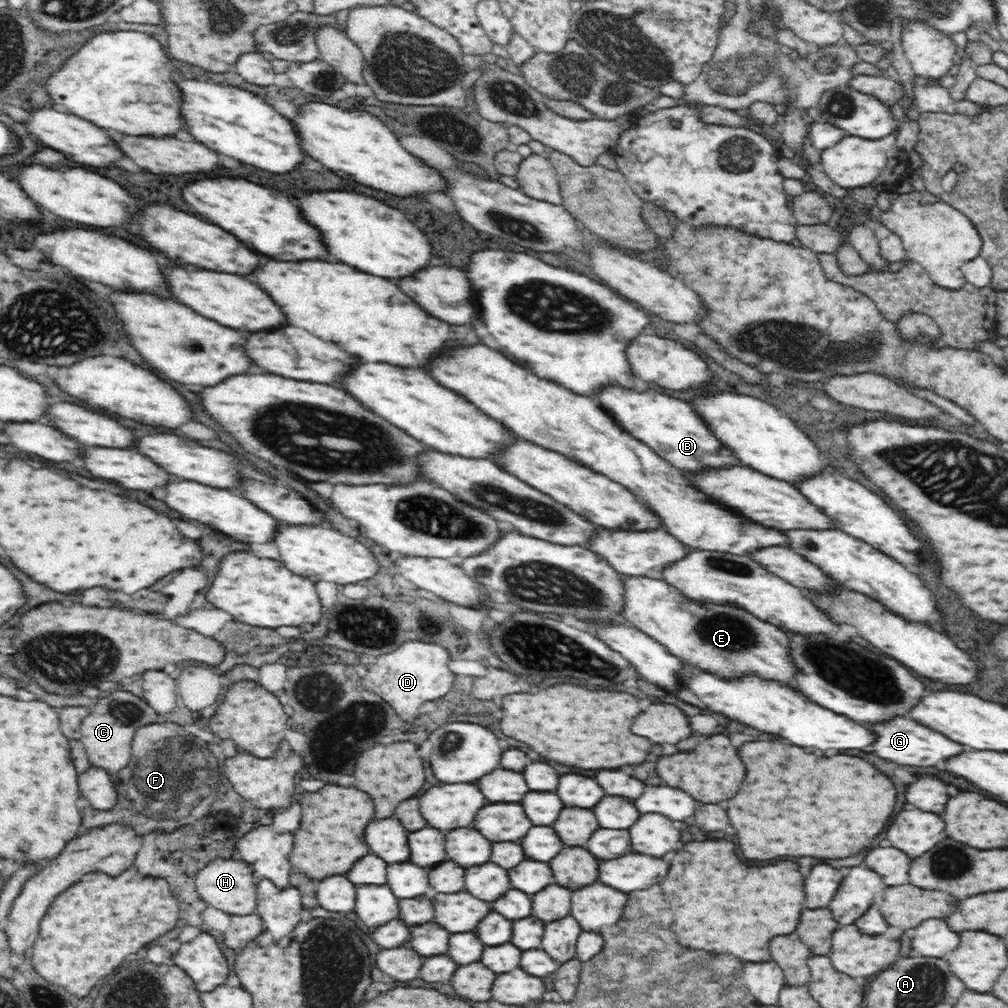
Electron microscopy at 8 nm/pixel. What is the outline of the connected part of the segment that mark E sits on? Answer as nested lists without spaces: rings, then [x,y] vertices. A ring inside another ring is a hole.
[[[622,576],[621,615],[631,626],[647,634],[674,656],[718,675],[734,676],[754,672],[788,684],[795,671],[786,658],[786,631],[746,614],[746,610],[714,604],[698,604],[682,598],[679,590],[666,586],[662,580],[642,576]]]

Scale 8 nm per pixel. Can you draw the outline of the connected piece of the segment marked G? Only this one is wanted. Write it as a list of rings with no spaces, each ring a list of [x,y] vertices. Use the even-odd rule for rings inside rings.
[[[898,715],[888,722],[874,722],[868,726],[868,730],[876,736],[872,744],[872,752],[888,762],[896,764],[906,764],[906,766],[932,766],[940,758],[954,756],[964,750],[963,745],[952,742],[950,737],[944,736],[939,732],[922,726],[919,722],[910,720],[909,716]]]

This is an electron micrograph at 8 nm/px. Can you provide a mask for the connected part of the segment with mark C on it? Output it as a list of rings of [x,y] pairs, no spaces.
[[[120,690],[102,697],[102,702],[98,702],[89,710],[89,714],[86,715],[80,727],[82,736],[78,739],[84,745],[92,767],[100,767],[106,769],[110,774],[114,774],[130,762],[132,758],[131,744],[137,730],[140,730],[142,726],[150,726],[150,723],[158,723],[158,718],[160,718],[159,714],[143,698],[134,696],[129,691]]]

